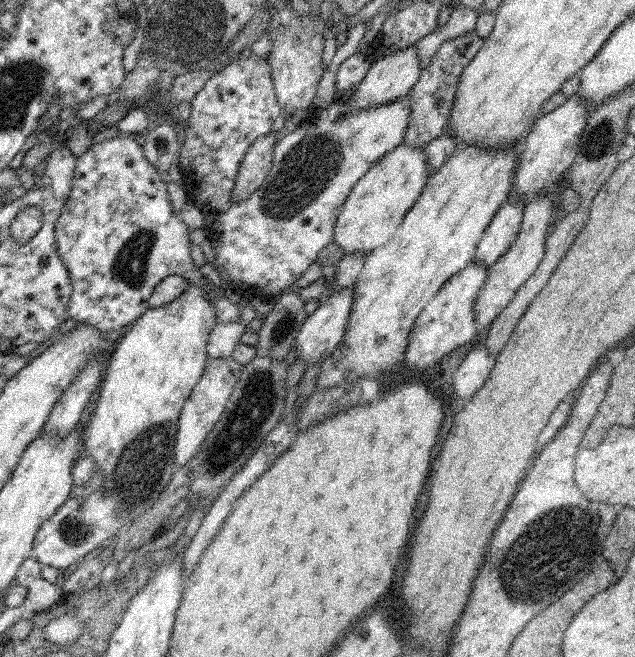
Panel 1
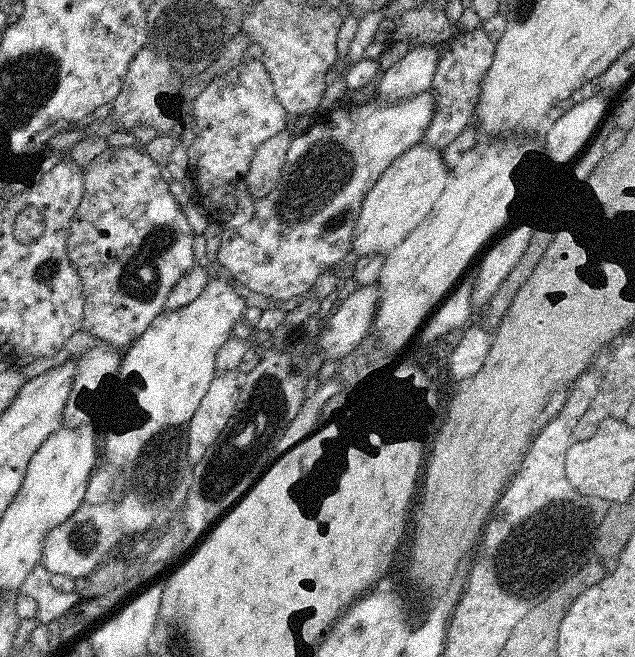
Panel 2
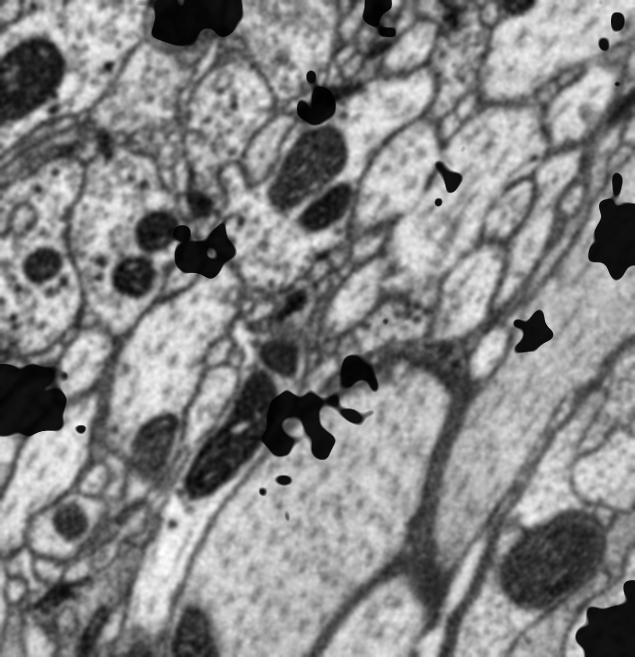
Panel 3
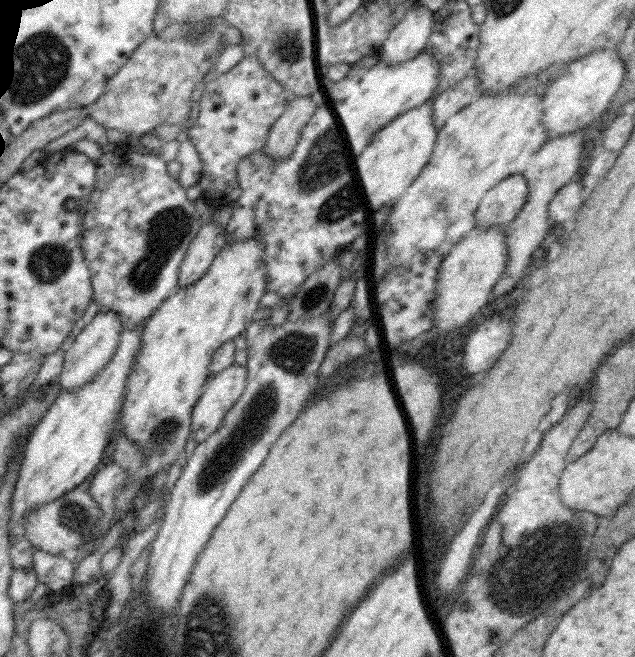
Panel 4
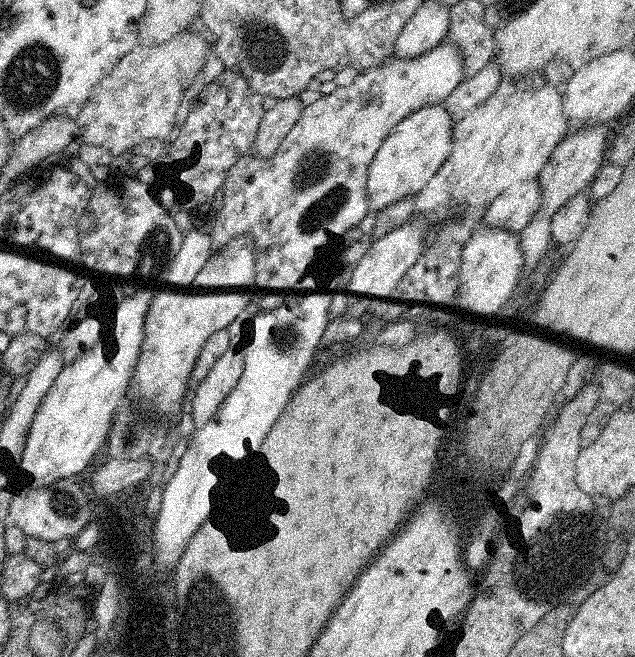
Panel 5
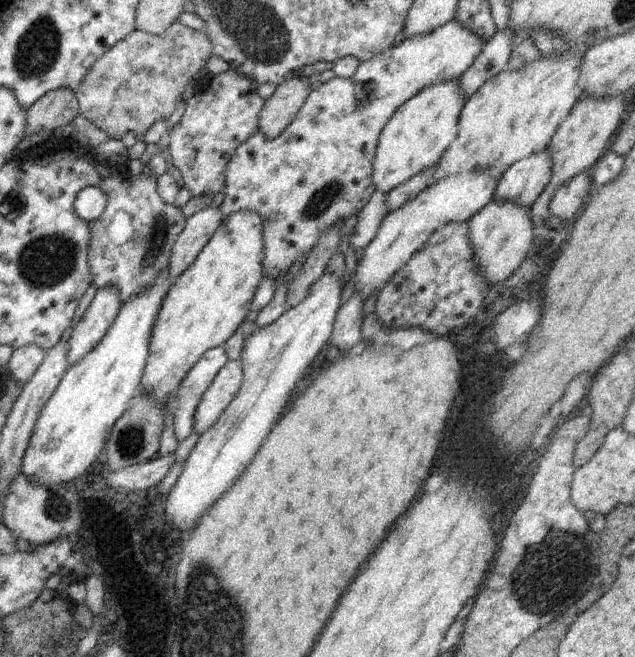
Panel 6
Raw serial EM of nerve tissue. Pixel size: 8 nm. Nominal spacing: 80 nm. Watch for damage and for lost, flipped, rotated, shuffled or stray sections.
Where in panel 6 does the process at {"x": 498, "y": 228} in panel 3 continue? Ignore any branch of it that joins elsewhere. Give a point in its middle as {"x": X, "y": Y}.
{"x": 524, "y": 182}

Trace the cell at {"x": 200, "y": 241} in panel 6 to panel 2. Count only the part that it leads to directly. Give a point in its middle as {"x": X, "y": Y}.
{"x": 190, "y": 288}

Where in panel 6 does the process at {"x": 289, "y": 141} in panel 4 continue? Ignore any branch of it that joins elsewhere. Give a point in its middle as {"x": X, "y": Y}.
{"x": 278, "y": 113}

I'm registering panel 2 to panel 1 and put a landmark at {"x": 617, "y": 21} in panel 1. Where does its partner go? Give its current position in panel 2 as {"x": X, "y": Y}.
{"x": 627, "y": 31}

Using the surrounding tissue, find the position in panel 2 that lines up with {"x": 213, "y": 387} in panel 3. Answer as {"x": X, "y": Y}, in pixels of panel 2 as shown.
{"x": 221, "y": 394}

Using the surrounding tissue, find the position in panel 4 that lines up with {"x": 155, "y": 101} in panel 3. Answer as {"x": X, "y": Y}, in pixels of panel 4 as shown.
{"x": 165, "y": 99}

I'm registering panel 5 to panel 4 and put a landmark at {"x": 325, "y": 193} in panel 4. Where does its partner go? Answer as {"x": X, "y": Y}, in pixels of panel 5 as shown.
{"x": 305, "y": 205}

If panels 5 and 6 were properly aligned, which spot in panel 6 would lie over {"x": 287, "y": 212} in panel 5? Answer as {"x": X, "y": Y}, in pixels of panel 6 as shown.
{"x": 289, "y": 203}

